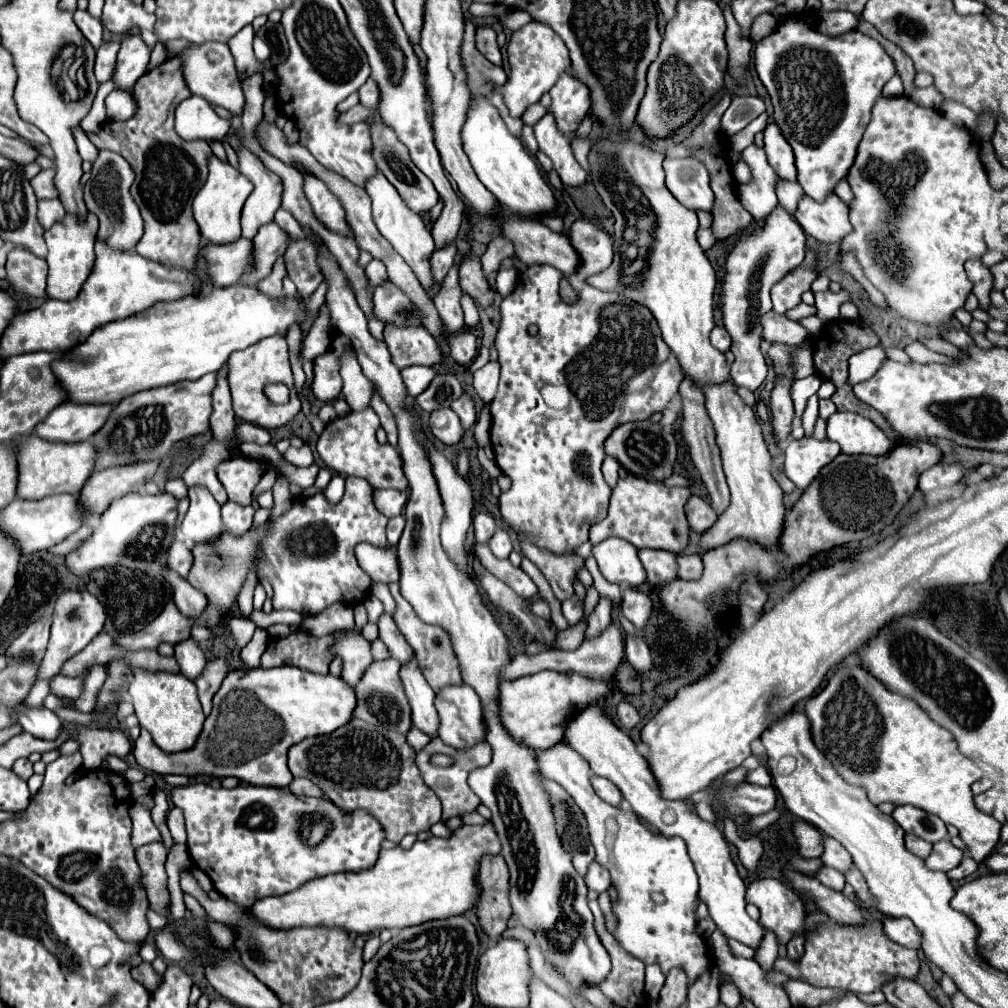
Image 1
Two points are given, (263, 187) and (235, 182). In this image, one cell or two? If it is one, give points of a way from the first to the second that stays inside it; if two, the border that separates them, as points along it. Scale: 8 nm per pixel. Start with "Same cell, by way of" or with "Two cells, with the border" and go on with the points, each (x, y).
Two cells, with the border (237, 166), (253, 183), (253, 191), (250, 193), (242, 209), (241, 236)

